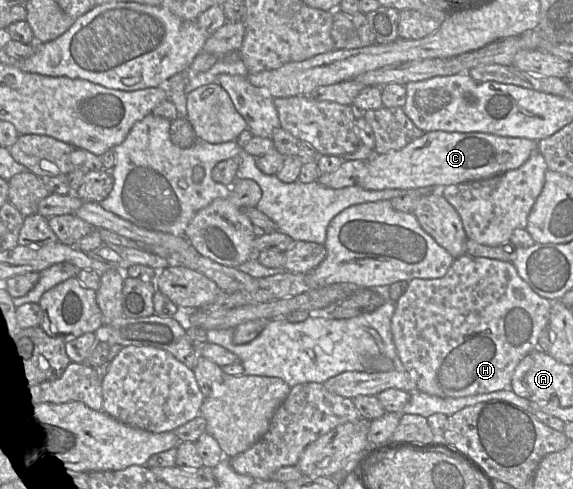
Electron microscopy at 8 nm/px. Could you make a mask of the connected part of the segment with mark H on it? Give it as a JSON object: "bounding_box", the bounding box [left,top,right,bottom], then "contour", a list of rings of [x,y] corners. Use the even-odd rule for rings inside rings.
{"bounding_box":[391,254,551,398],"contour":[[[464,254],[454,260],[447,273],[437,279],[412,279],[403,295],[398,299],[391,320],[393,342],[397,349],[399,364],[404,367],[416,382],[416,390],[442,398],[459,398],[510,389],[513,372],[520,361],[538,349],[538,338],[542,330],[548,328],[551,301],[535,293],[518,275],[511,262],[497,259],[473,257]]]}

